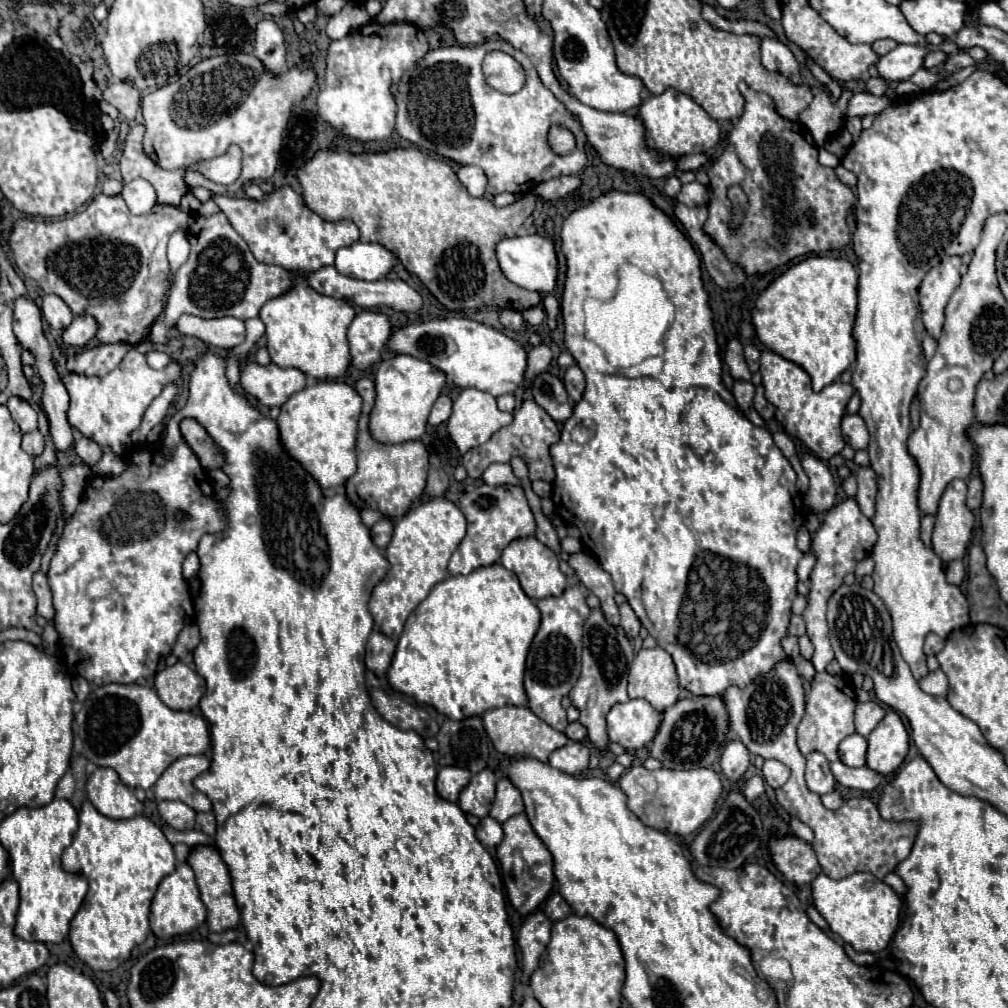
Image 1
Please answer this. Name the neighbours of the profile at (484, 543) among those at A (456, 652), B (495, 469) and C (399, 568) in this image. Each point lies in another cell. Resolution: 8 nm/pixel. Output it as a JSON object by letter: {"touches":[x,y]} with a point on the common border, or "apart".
{"A":{"touches":[473,569]},"B":{"touches":[499,484]},"C":{"touches":[461,539]}}

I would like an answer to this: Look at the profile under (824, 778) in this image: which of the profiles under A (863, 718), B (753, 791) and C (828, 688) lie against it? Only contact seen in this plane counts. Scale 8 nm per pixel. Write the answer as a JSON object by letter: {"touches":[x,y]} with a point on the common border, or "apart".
{"A":"apart","B":"apart","C":{"touches":[819,752]}}

